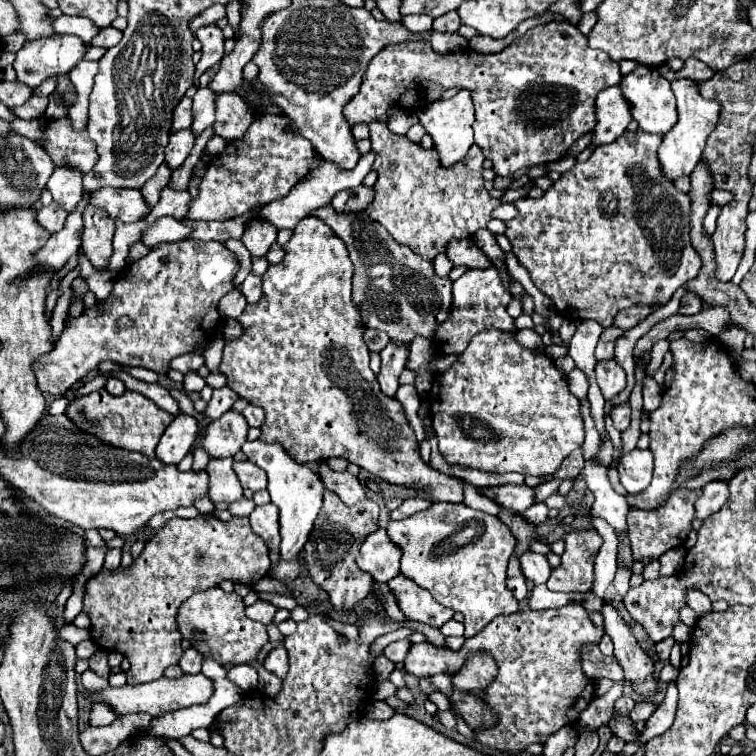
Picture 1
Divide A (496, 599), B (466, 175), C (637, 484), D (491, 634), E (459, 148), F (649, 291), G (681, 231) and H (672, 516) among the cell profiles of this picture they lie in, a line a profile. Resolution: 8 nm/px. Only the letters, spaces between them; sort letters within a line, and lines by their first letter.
A
B
C
D
E
F G
H

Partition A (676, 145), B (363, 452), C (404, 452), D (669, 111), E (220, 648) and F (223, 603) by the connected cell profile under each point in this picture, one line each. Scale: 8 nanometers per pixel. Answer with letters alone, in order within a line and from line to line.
A
B C
D
E F

